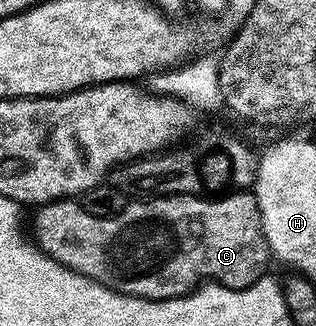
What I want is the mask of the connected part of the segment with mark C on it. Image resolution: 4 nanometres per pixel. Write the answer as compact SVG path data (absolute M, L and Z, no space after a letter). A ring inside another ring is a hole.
M233 193L223 197L197 197L195 195L165 195L162 199L145 199L133 202L118 217L107 219L106 217L94 217L80 201L65 201L62 203L49 203L47 207L41 207L35 212L36 215L36 236L35 242L53 259L57 259L63 267L68 267L71 271L76 271L80 275L85 275L88 279L93 279L96 283L101 283L104 287L111 287L120 295L131 295L134 299L151 299L154 303L165 303L168 299L182 299L185 295L191 295L201 285L219 285L228 287L232 291L245 291L250 289L259 279L265 278L269 274L268 259L270 252L262 217L260 216L260 206L252 193Z

